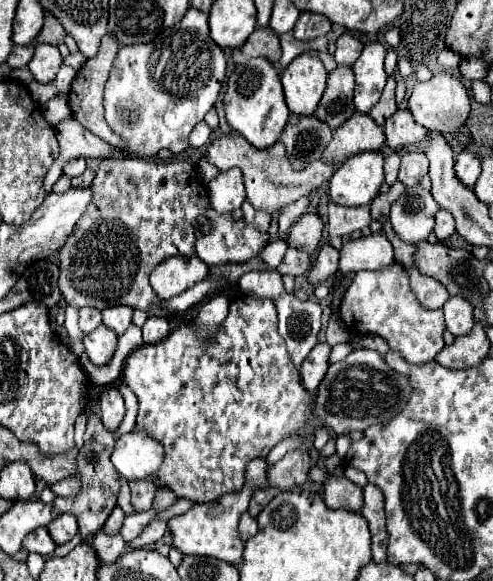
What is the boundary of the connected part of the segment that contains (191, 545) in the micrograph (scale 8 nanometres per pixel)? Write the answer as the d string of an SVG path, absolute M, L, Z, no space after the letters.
M253 459L249 461L246 469L247 485L243 491L235 495L225 495L223 499L215 499L215 503L201 503L191 507L191 511L173 517L169 521L169 529L173 533L173 547L177 547L185 555L205 555L215 557L227 563L241 563L245 543L239 539L239 517L247 509L249 499L253 495L253 489L263 488L266 485L267 462L265 459Z

